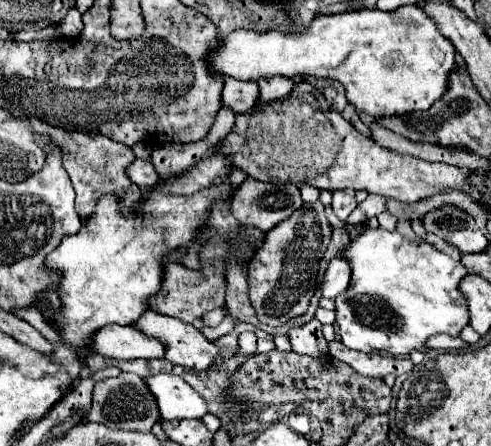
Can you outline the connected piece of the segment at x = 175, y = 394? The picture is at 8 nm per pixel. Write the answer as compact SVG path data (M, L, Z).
M160 373L148 377L146 383L158 401L162 419L202 419L208 413L204 397L178 375Z

